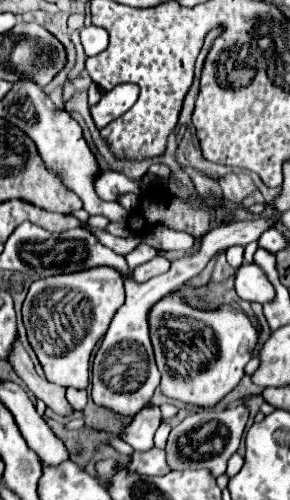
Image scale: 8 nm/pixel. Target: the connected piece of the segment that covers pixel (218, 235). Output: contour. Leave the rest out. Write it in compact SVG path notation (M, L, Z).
M258 218L258 220L234 222L230 226L214 228L202 238L200 250L196 254L174 260L166 274L160 274L144 284L132 280L132 274L124 280L126 302L116 312L116 316L114 316L114 320L102 340L102 346L94 358L94 368L92 368L92 400L94 400L94 404L104 406L120 416L132 418L150 402L154 390L160 384L160 372L156 368L152 344L148 338L148 324L146 324L146 312L150 312L148 308L152 308L154 302L162 300L162 296L170 294L172 290L186 284L196 274L200 274L206 268L206 264L214 258L216 252L226 250L234 244L246 246L246 244L258 240L260 234L270 226L274 226L274 218Z

